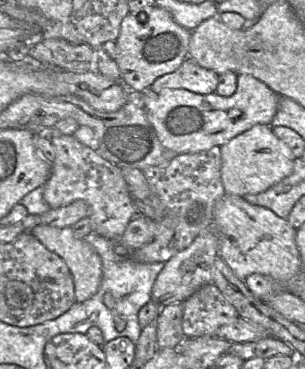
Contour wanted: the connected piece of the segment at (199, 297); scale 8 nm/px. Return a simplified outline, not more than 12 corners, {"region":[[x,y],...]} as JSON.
{"region":[[213,283],[182,303],[185,338],[240,317]]}

